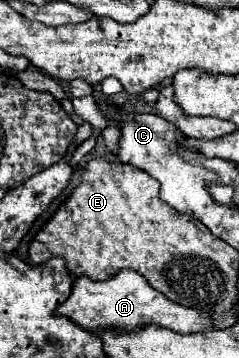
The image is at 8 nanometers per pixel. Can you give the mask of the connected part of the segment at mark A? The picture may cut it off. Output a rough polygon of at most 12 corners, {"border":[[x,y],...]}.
{"border":[[133,270],[73,278],[57,308],[83,330],[143,324],[181,334],[211,316],[167,300]]}

